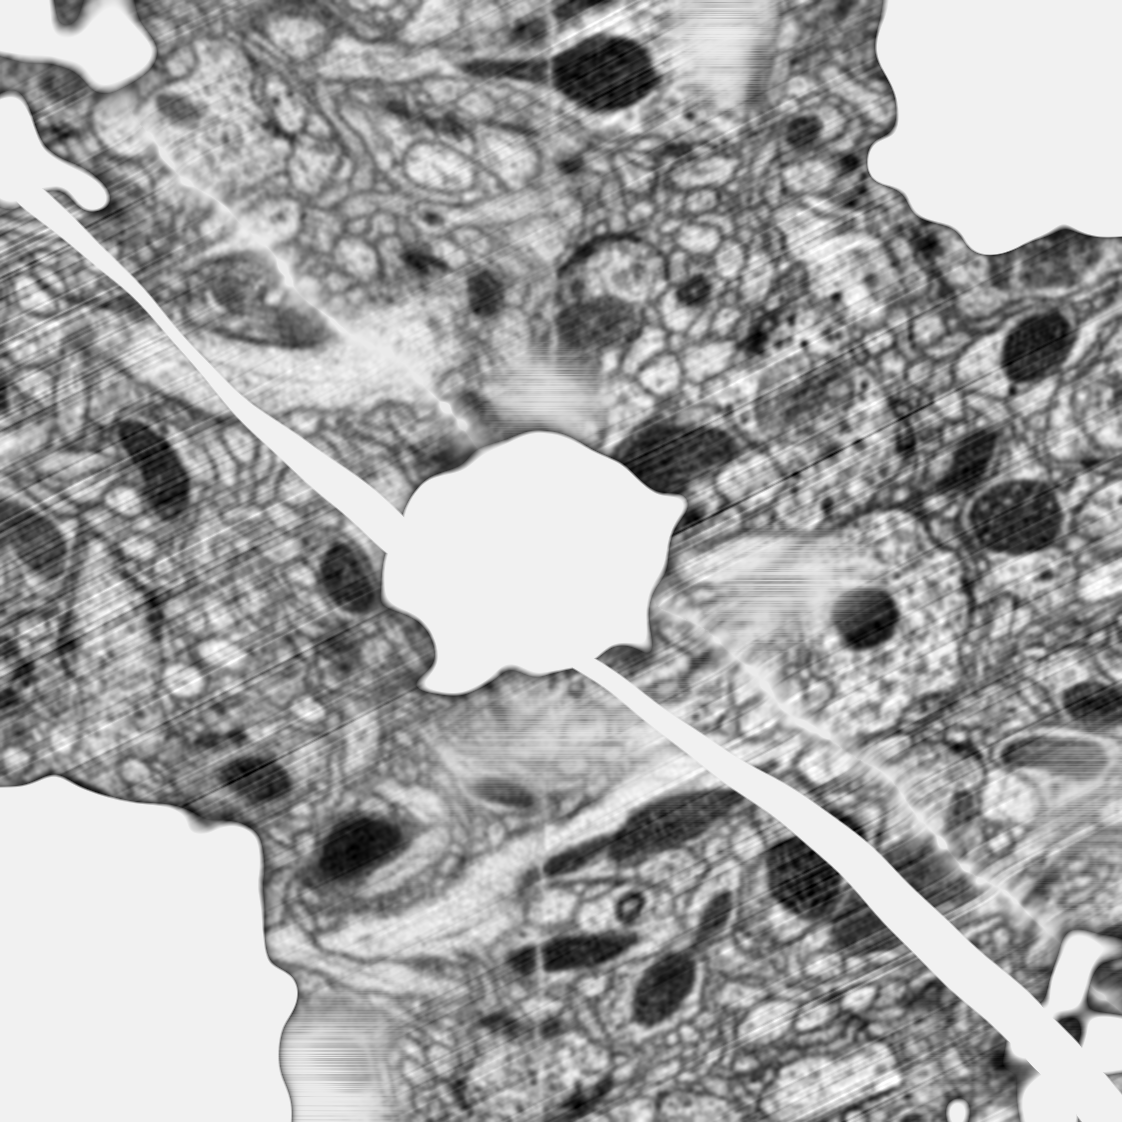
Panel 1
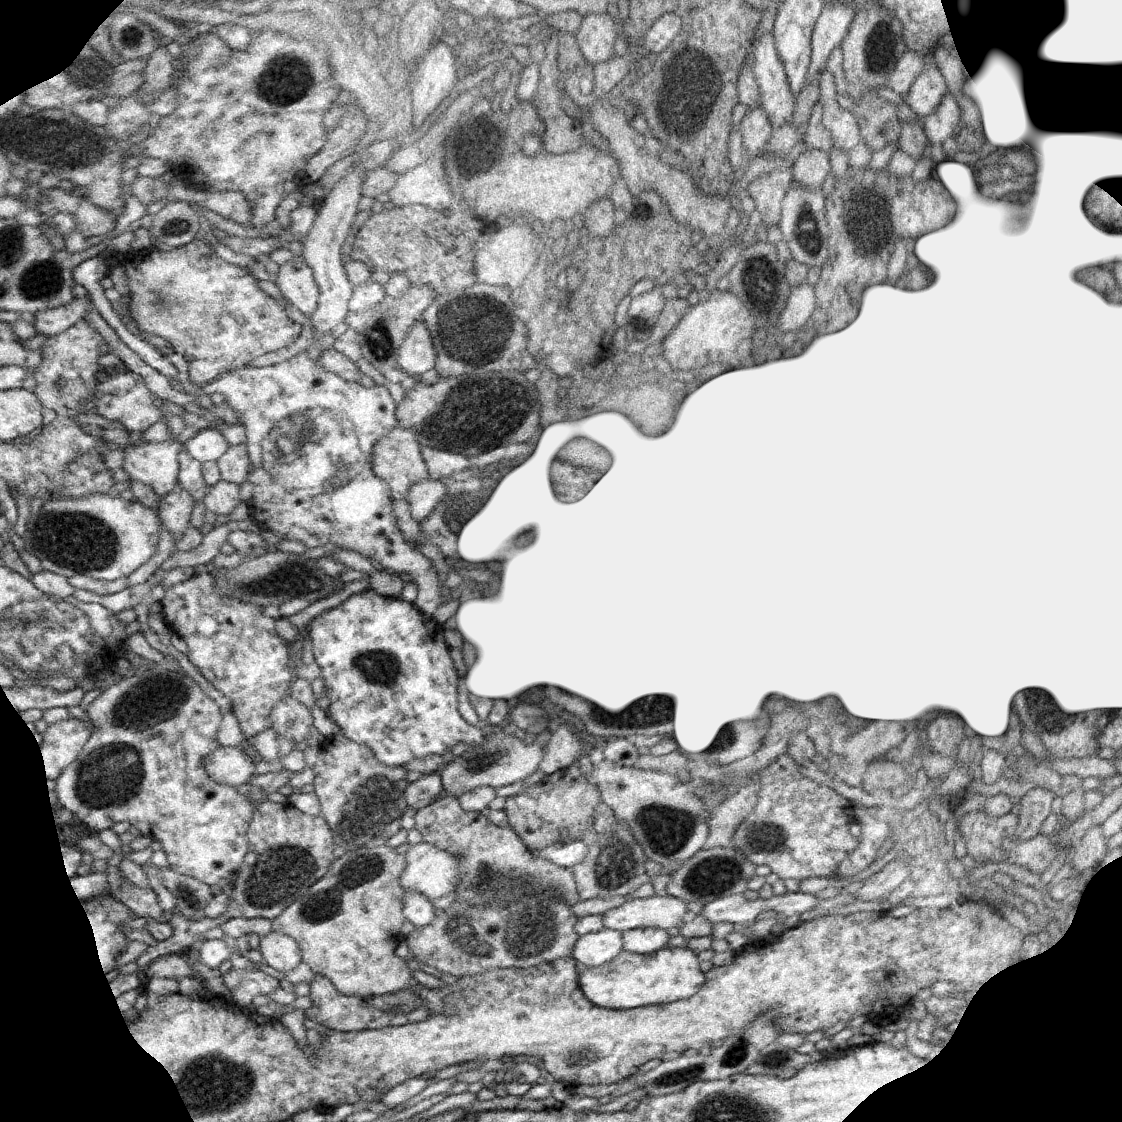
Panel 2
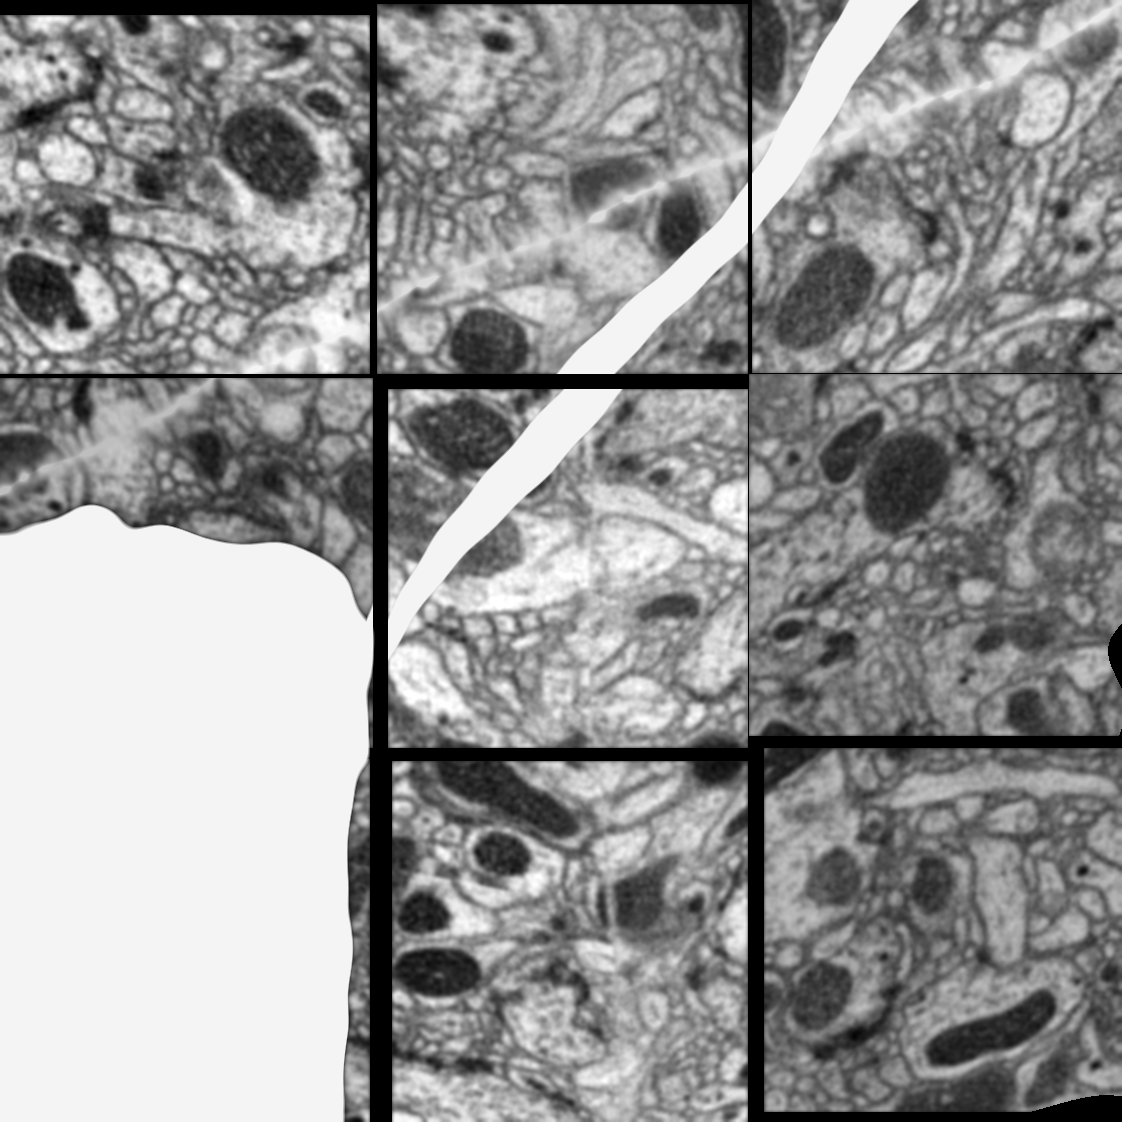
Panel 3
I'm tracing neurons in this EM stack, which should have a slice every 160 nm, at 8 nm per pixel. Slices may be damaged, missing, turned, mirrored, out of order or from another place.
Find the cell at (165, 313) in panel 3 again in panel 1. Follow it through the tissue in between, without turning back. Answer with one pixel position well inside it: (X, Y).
(997, 411)

